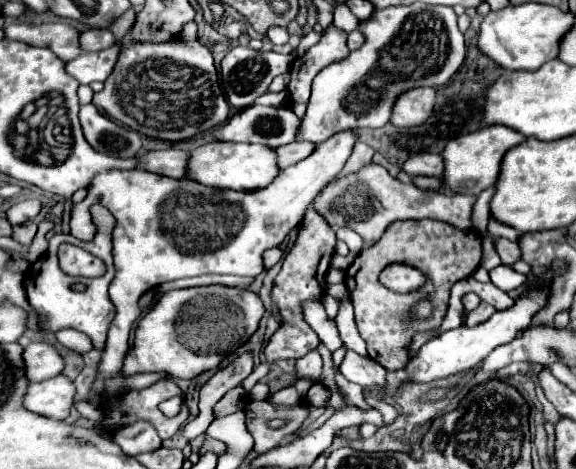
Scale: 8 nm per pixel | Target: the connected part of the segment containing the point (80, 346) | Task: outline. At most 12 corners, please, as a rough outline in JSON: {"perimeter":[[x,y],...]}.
{"perimeter":[[60,330],[56,338],[66,348],[84,354],[94,347],[78,330]]}

